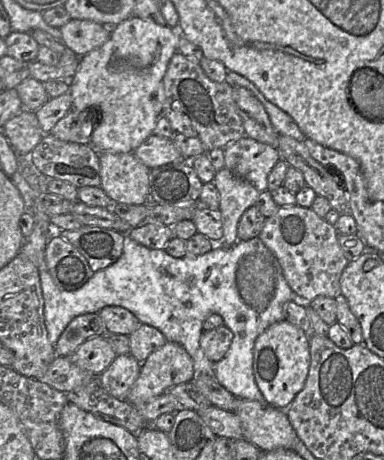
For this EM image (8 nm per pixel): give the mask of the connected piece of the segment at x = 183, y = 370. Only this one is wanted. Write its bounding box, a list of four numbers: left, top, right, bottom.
[125,341,193,406]

